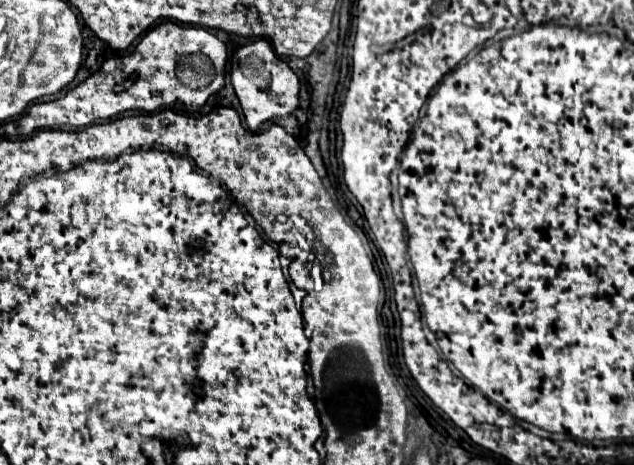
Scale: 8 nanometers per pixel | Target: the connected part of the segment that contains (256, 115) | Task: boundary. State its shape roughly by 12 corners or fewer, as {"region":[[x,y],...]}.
{"region":[[267,39],[239,47],[231,83],[257,131],[299,107],[299,79]]}

